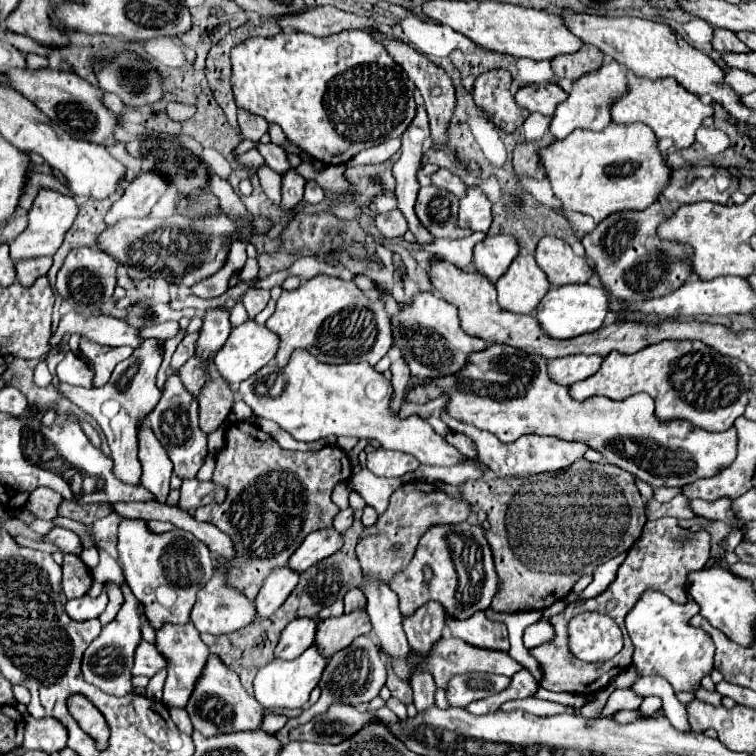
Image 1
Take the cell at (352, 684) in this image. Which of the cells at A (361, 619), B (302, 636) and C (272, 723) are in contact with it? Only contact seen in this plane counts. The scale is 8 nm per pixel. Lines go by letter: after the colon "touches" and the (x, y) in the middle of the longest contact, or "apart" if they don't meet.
A: touches (349, 644)
B: apart
C: touches (281, 728)

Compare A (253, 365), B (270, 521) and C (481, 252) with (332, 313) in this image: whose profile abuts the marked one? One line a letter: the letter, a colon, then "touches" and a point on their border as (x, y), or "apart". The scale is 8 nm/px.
A: touches (277, 336)
B: apart
C: apart

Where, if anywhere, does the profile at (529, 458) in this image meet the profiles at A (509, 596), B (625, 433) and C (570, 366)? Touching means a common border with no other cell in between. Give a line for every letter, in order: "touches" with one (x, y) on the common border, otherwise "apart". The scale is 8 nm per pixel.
A: touches (535, 473)
B: touches (516, 438)
C: apart

